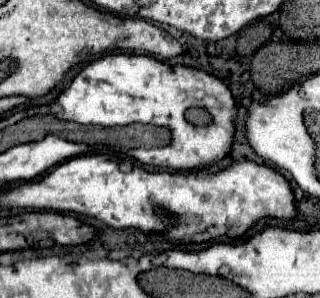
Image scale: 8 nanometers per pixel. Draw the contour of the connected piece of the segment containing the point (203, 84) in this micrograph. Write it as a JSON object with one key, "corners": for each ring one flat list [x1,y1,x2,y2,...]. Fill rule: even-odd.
{"corners":[[107,54,89,66,85,66,65,88,59,98,51,104,51,114,61,120,73,120,77,124,103,124,103,126,125,126,133,122,157,124,171,130,173,140,165,148,137,148,133,158,147,166,169,168,179,172,201,170,231,152,237,108,231,90,215,76,187,68,169,66,153,56,135,54],[191,106,207,108,213,116,209,126,193,126,185,120,185,110]]}

